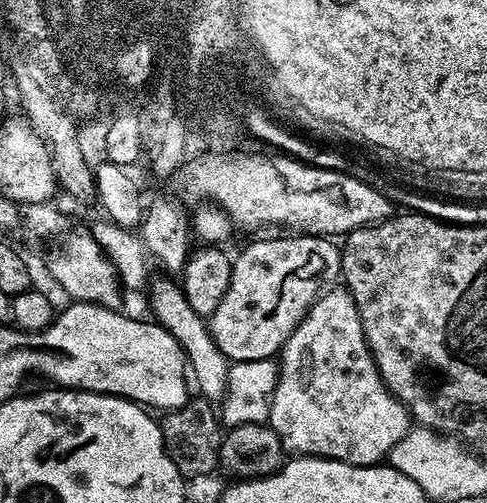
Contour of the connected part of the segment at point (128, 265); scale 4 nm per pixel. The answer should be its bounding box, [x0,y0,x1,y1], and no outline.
[90,195,191,291]

